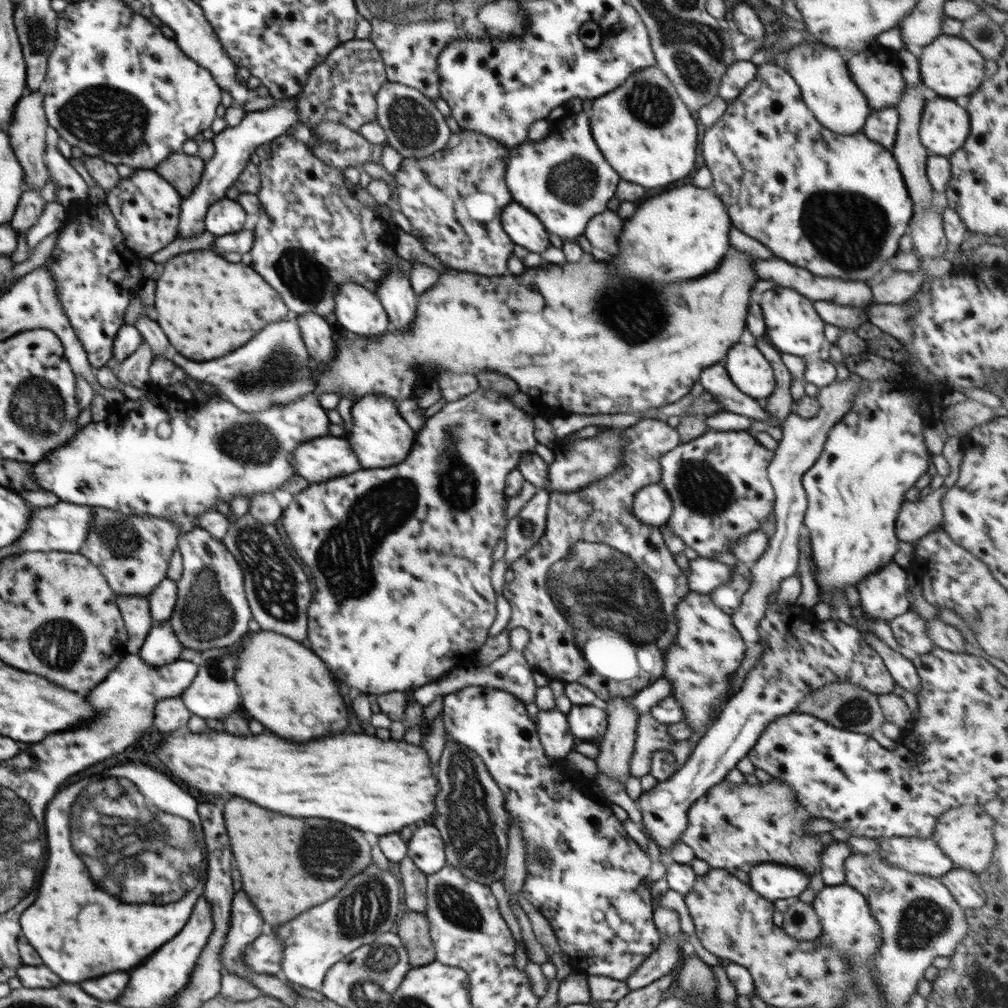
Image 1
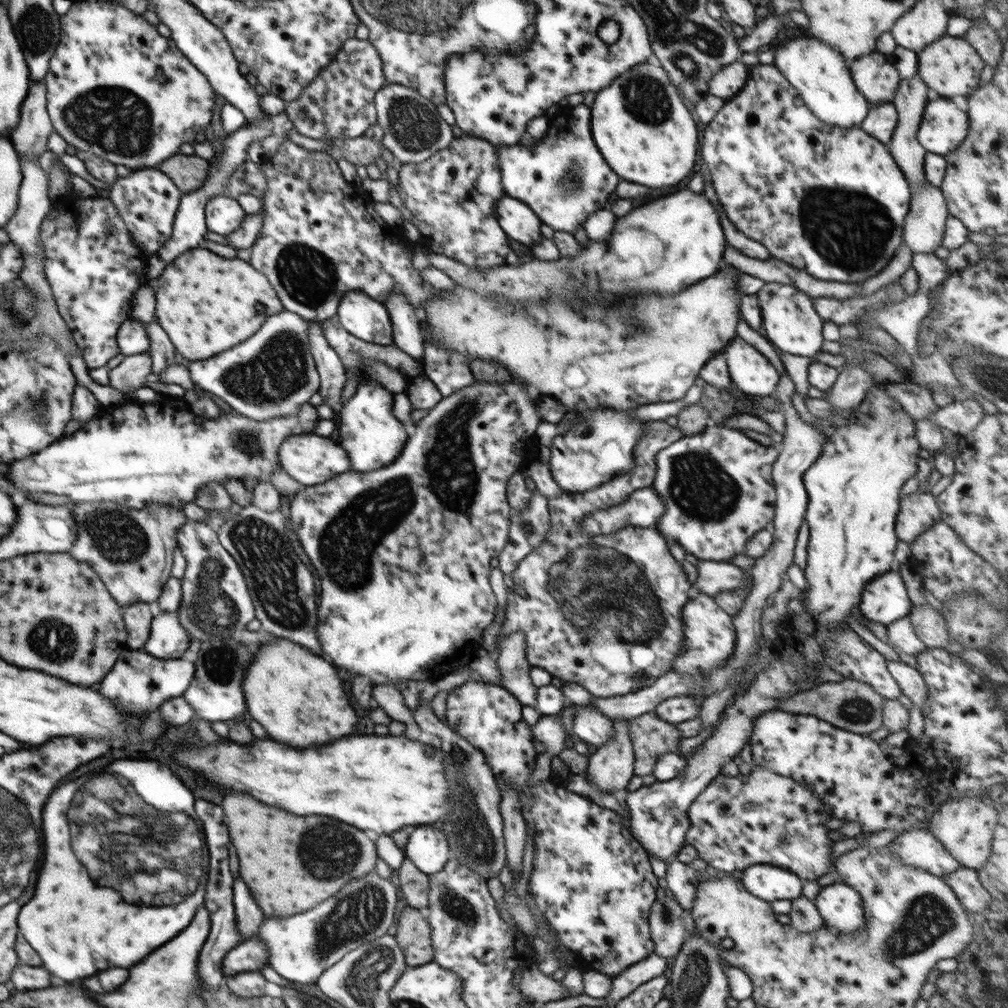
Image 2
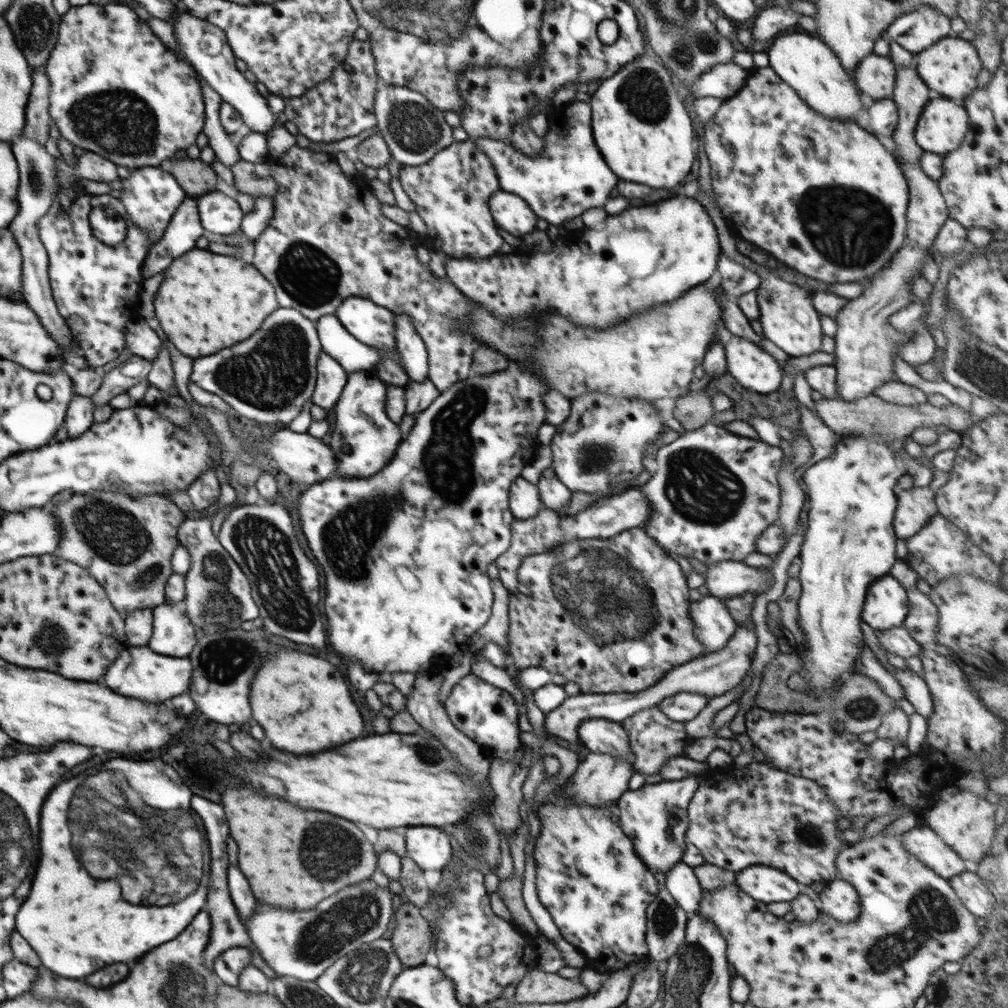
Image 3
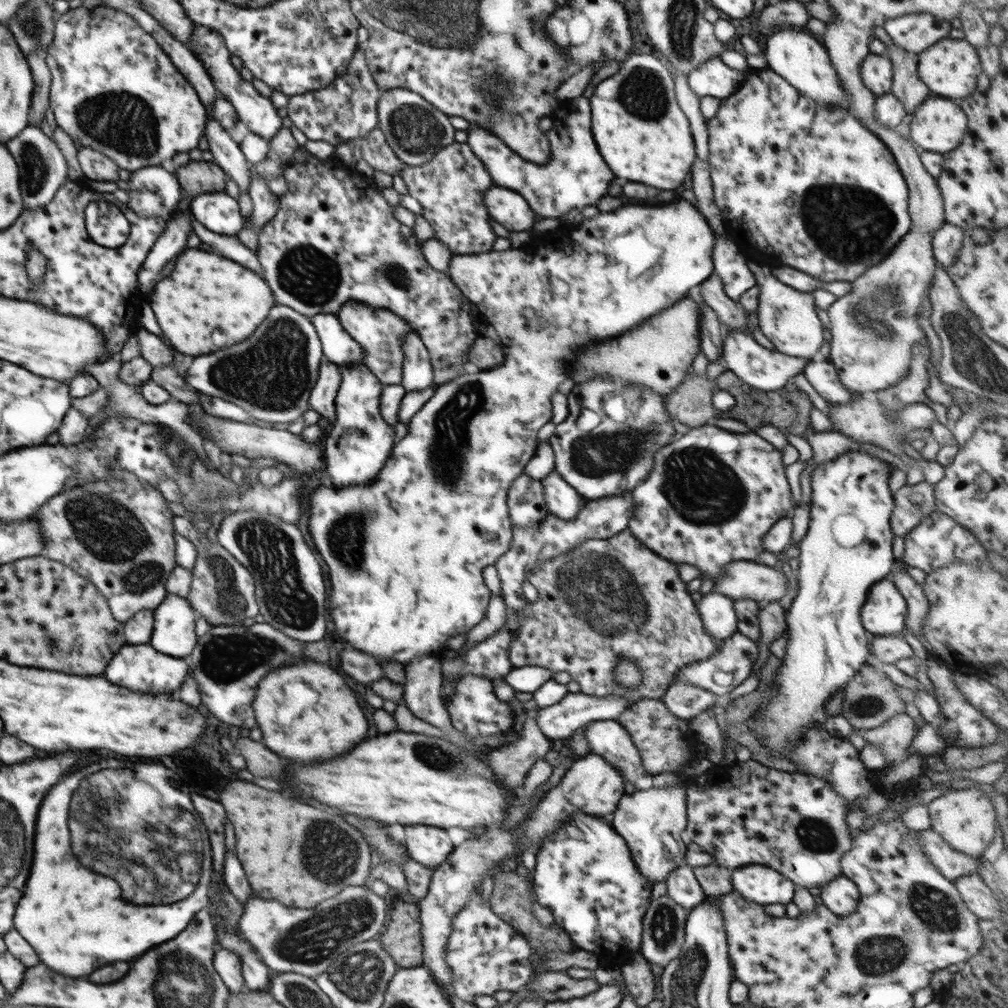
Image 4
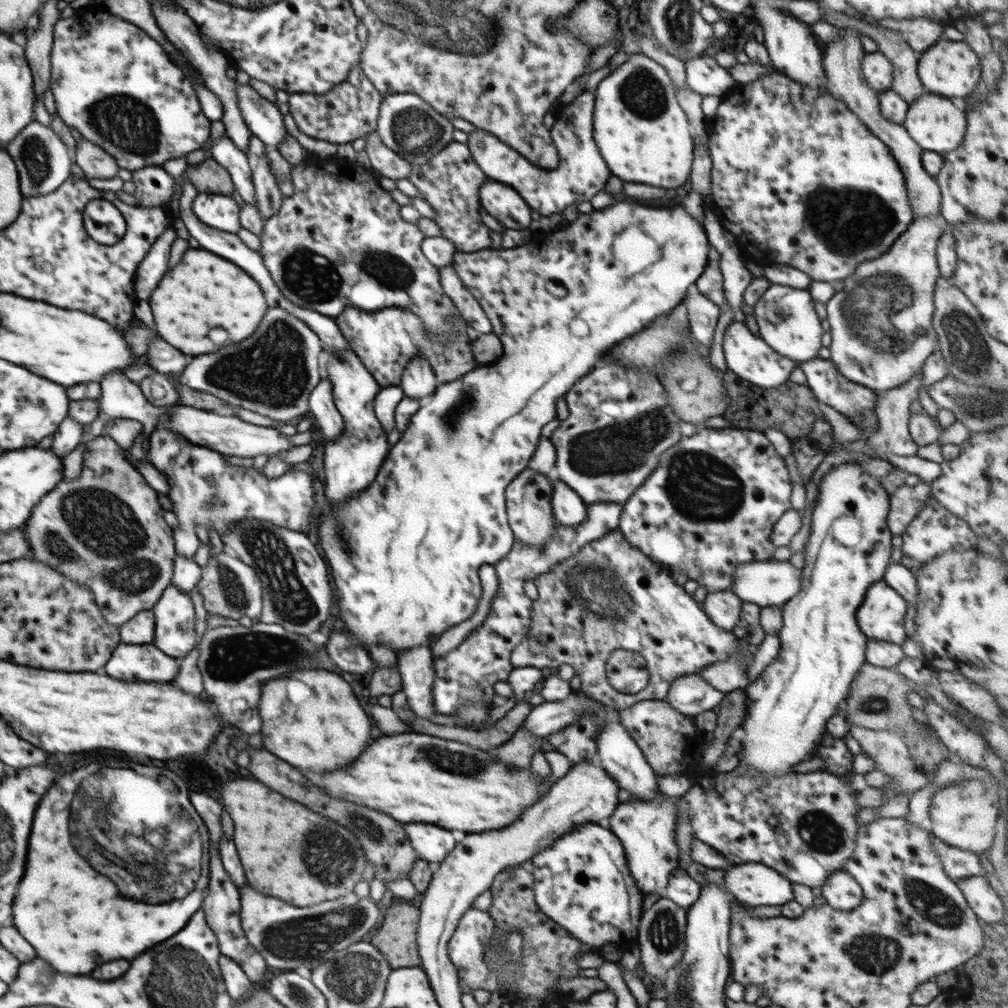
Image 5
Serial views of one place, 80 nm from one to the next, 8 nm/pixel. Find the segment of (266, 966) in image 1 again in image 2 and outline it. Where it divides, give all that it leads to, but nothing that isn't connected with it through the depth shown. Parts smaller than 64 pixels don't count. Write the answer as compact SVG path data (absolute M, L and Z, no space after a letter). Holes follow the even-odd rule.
M254 935L225 954L222 976L225 979L244 972L257 972L265 965L269 965L269 948L260 937Z

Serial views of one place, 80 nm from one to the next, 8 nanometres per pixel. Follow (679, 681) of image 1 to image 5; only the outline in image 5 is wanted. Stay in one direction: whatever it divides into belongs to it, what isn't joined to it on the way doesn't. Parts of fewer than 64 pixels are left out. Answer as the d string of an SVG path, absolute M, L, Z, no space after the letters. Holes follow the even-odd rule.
M726 590L708 592L700 605L715 626L731 632L740 620L742 603L732 591Z

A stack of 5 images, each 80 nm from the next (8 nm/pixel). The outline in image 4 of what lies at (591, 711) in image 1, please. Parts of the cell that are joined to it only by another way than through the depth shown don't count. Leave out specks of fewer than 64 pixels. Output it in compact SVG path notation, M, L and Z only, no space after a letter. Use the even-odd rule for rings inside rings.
M617 720L593 721L582 730L591 752L612 764L624 776L625 783L634 787L640 778L650 775L642 765L639 750L632 743L630 734Z

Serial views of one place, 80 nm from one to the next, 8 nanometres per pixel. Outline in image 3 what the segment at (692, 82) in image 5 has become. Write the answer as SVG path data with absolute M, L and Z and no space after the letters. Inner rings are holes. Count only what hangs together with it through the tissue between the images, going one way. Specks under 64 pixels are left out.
M733 62L715 64L691 84L692 97L694 99L704 97L714 97L720 100L729 99L744 86L748 75L748 70Z

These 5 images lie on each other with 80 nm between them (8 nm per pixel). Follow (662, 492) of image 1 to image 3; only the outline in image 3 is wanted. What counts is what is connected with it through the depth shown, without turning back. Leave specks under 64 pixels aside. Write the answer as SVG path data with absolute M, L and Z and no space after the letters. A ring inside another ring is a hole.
M632 488L620 495L598 499L586 510L568 517L559 516L556 511L542 505L538 514L524 520L515 519L511 524L510 546L495 560L499 570L499 579L504 588L512 595L521 596L517 590L519 583L517 570L520 563L533 554L549 551L552 547L574 539L600 539L616 536L628 529L642 528L650 518L650 502L642 496L640 488Z

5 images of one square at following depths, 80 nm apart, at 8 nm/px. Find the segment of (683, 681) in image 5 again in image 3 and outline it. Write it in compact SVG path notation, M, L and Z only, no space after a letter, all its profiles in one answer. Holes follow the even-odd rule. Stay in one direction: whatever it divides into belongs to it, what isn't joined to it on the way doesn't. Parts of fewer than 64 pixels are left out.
M679 692L664 698L659 706L668 719L684 723L693 720L709 704L710 699L696 692Z

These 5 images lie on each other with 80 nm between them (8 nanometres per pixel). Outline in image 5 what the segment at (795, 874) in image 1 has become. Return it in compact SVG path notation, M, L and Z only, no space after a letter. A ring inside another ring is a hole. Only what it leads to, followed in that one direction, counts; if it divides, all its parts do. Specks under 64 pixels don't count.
M762 863L729 866L725 883L730 896L748 907L781 906L793 899L793 882Z

